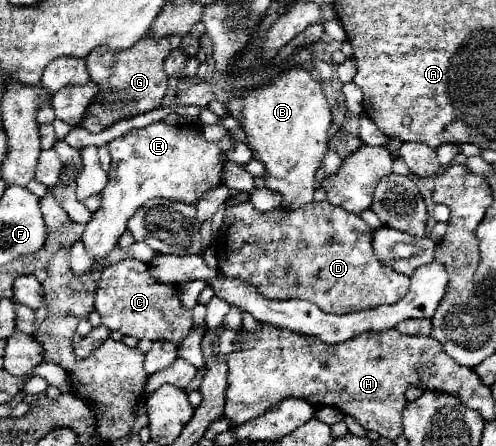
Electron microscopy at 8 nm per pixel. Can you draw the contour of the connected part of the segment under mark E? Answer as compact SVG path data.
M156 121L142 129L132 129L126 135L110 141L108 151L112 157L112 167L108 173L108 185L102 191L102 207L92 215L92 221L86 225L86 231L82 235L82 243L94 259L94 269L104 269L102 263L106 263L108 253L118 245L118 239L126 231L126 221L150 197L170 197L170 199L180 199L186 203L198 203L202 193L218 187L220 173L226 163L226 149L230 149L232 145L234 145L234 141L230 137L226 137L224 141L218 141L218 143L208 143L208 141L204 141L202 131L198 127L170 125L166 121Z

